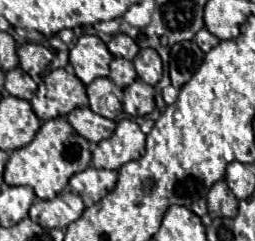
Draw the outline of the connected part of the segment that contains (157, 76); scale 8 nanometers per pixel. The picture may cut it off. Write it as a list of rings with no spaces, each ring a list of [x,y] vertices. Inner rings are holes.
[[[141,49],[139,55],[133,59],[133,63],[135,63],[135,71],[139,79],[143,79],[145,83],[157,85],[161,81],[163,67],[155,49]]]

